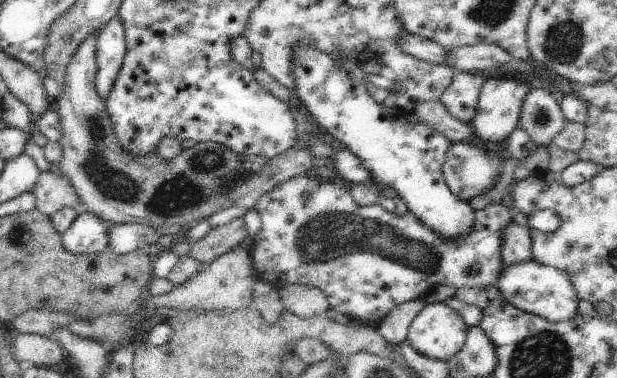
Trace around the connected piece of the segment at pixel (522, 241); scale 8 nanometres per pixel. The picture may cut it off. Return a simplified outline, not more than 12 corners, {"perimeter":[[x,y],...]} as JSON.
{"perimeter":[[510,223],[504,233],[505,267],[533,261],[530,228]]}

